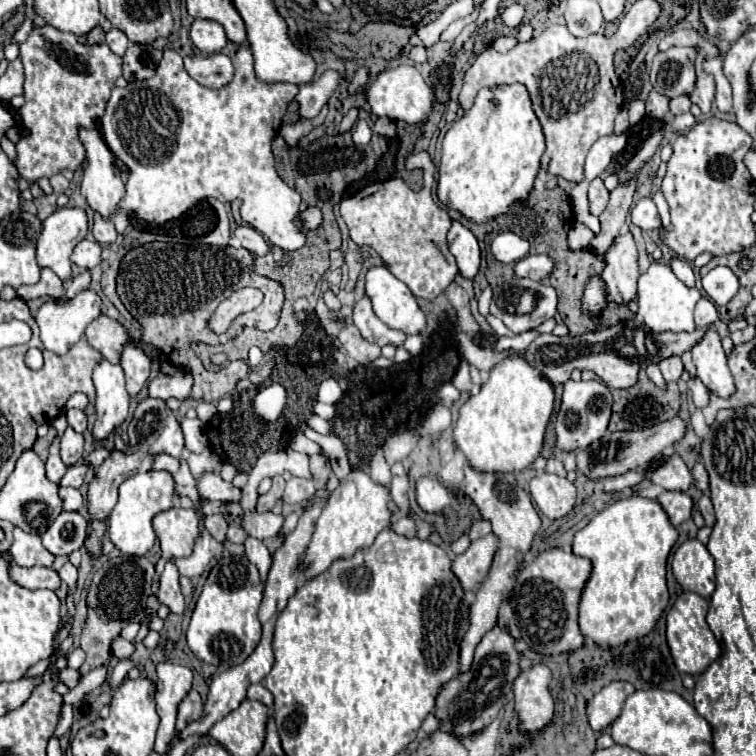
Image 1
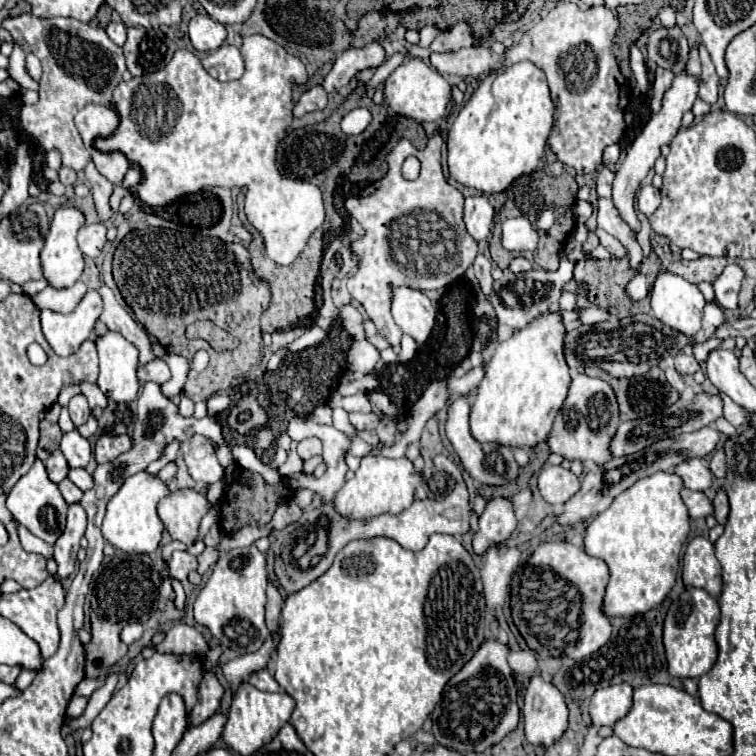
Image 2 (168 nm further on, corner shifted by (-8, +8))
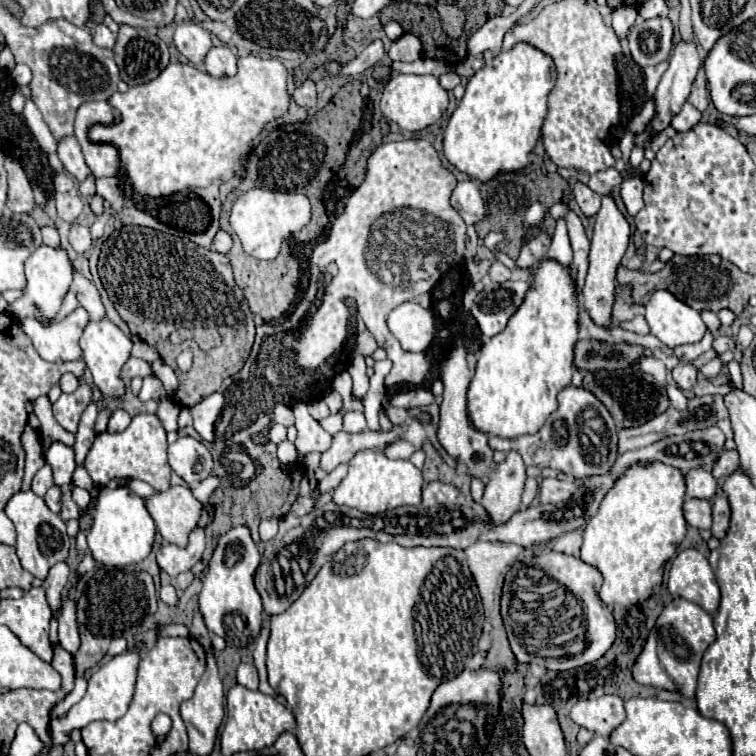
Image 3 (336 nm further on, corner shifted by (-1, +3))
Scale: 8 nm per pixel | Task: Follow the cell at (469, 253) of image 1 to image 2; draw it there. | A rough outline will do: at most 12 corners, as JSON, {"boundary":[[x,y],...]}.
{"boundary":[[489,195],[465,197],[465,225],[475,241],[493,225]]}

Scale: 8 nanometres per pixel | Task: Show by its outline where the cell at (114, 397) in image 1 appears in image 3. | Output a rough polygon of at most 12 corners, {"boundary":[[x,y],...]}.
{"boundary":[[106,318],[80,338],[102,396],[122,400],[132,340]]}

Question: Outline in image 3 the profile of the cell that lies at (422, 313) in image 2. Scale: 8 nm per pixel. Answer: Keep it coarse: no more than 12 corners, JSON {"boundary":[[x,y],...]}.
{"boundary":[[416,302],[390,312],[388,328],[404,350],[424,352],[434,314]]}

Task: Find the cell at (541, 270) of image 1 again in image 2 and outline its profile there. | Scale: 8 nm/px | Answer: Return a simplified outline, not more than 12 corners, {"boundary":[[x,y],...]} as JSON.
{"boundary":[[515,257],[509,263],[509,271],[531,271],[533,263],[525,257]]}

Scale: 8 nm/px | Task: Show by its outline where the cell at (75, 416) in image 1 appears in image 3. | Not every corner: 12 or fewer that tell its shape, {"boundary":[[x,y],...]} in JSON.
{"boundary":[[80,382],[72,394],[62,394],[52,406],[56,420],[68,430],[78,430],[92,390]]}

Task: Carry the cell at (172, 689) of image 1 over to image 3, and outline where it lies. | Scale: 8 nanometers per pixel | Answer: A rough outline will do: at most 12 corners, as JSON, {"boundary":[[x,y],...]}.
{"boundary":[[156,714],[152,720],[158,744],[164,742],[166,734],[172,728],[170,716]]}

